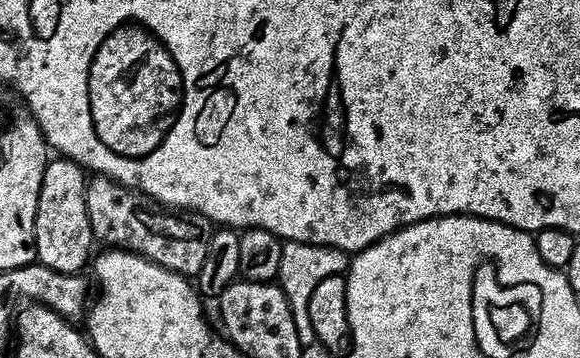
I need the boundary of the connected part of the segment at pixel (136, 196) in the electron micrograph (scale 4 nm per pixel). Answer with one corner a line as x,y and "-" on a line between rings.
92,176
85,187
85,211
89,215
89,227
92,238
100,241
100,246
125,249
132,253
139,253
153,263
165,267
174,273
180,273
188,279
198,278
201,267
205,263
205,251
209,251
209,243
213,232
212,222
198,215
176,215
168,211
152,197
125,185
119,185
108,177

